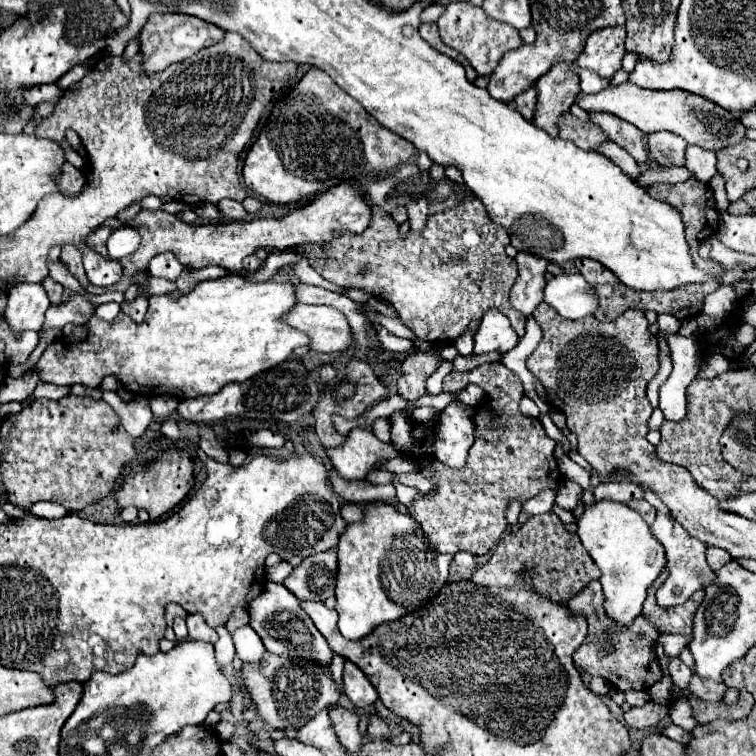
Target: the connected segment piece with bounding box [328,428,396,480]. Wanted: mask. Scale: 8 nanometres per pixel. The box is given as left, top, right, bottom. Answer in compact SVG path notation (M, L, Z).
M354 428L342 446L328 450L328 456L342 478L362 480L380 458L394 458L396 450L392 450L390 444L382 444L368 430Z

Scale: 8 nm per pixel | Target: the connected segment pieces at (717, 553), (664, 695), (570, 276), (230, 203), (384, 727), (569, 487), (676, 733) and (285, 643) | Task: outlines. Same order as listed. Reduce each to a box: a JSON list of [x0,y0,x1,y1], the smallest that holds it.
[[706,546,732,570],[648,676,672,706],[544,272,600,320],[218,200,250,220],[368,714,390,740],[556,482,582,512],[664,724,692,744],[248,582,334,670]]

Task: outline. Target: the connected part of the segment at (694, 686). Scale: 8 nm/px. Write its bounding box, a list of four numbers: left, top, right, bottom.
[690,678,728,702]

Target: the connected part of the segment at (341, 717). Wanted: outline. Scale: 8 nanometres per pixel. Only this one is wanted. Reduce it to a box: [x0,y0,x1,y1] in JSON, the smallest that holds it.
[330,706,364,754]

